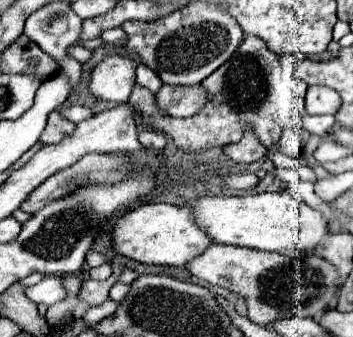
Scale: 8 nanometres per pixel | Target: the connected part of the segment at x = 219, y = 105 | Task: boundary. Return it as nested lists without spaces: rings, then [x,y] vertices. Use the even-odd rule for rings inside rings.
[[[244,35],[240,47],[236,49],[236,55],[220,67],[220,71],[214,71],[202,87],[206,87],[208,95],[212,95],[212,103],[204,107],[204,111],[196,113],[188,119],[172,119],[172,117],[148,117],[144,115],[144,123],[152,129],[158,129],[174,139],[176,147],[186,151],[202,151],[212,147],[226,147],[230,143],[238,143],[244,135],[246,125],[254,125],[254,131],[258,139],[266,147],[274,147],[284,131],[284,121],[278,119],[278,101],[274,101],[276,93],[274,83],[282,73],[282,65],[278,61],[278,55],[268,51],[268,47],[262,43],[260,37]]]

